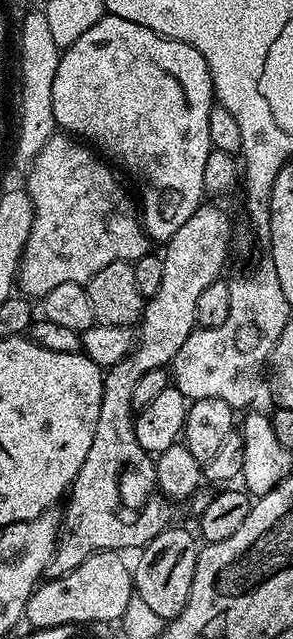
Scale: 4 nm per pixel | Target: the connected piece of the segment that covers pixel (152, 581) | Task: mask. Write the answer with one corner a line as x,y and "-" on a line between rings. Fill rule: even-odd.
170,525
158,537
154,537
139,552
134,562
134,591
143,608
151,608
155,618
167,621
178,617
186,609
190,597
190,585
194,581
194,565
200,556
200,547
195,534
184,527

